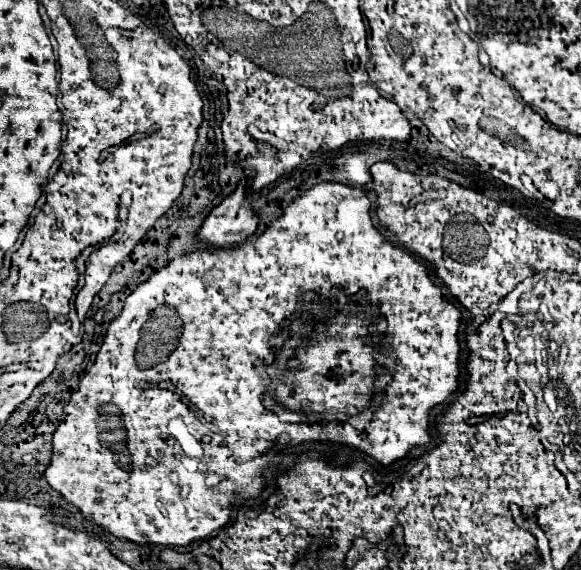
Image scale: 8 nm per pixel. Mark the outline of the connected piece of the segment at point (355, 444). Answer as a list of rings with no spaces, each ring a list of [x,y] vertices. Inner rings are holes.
[[[335,181],[319,183],[291,201],[285,213],[275,219],[263,235],[247,239],[237,247],[209,247],[179,255],[125,299],[121,313],[107,327],[105,341],[93,367],[83,375],[79,389],[65,405],[63,421],[51,439],[51,463],[45,469],[45,479],[67,503],[75,505],[87,521],[99,525],[117,539],[135,545],[187,547],[191,541],[205,539],[215,533],[215,529],[221,529],[229,521],[231,505],[257,499],[263,493],[267,483],[259,469],[265,469],[271,459],[261,457],[277,443],[289,447],[307,441],[339,447],[347,445],[367,453],[385,467],[403,459],[413,447],[429,445],[431,411],[457,391],[461,375],[459,325],[461,311],[447,301],[441,289],[431,281],[427,265],[413,259],[405,249],[389,243],[375,227],[367,193],[361,187],[349,187]],[[359,289],[369,291],[367,303],[379,307],[381,317],[387,319],[389,327],[381,347],[387,355],[393,351],[397,355],[393,379],[381,391],[381,407],[367,425],[367,435],[359,435],[349,423],[343,423],[343,427],[281,423],[271,409],[263,407],[271,377],[265,367],[255,367],[255,359],[261,357],[271,367],[279,365],[279,349],[267,343],[271,335],[279,333],[279,325],[295,315],[297,303],[303,307],[305,291],[321,293],[325,297],[323,303],[327,303],[329,297],[337,301],[343,299],[343,295],[355,295]],[[149,349],[151,367],[141,369],[137,361],[149,361]],[[207,391],[213,393],[213,399],[205,399]],[[119,415],[123,415],[123,425],[127,429],[129,451],[121,451]],[[173,417],[183,419],[187,427],[191,427],[189,433],[201,443],[207,463],[207,483],[205,473],[199,473],[193,458],[175,455],[173,447],[167,445],[167,421]]]

